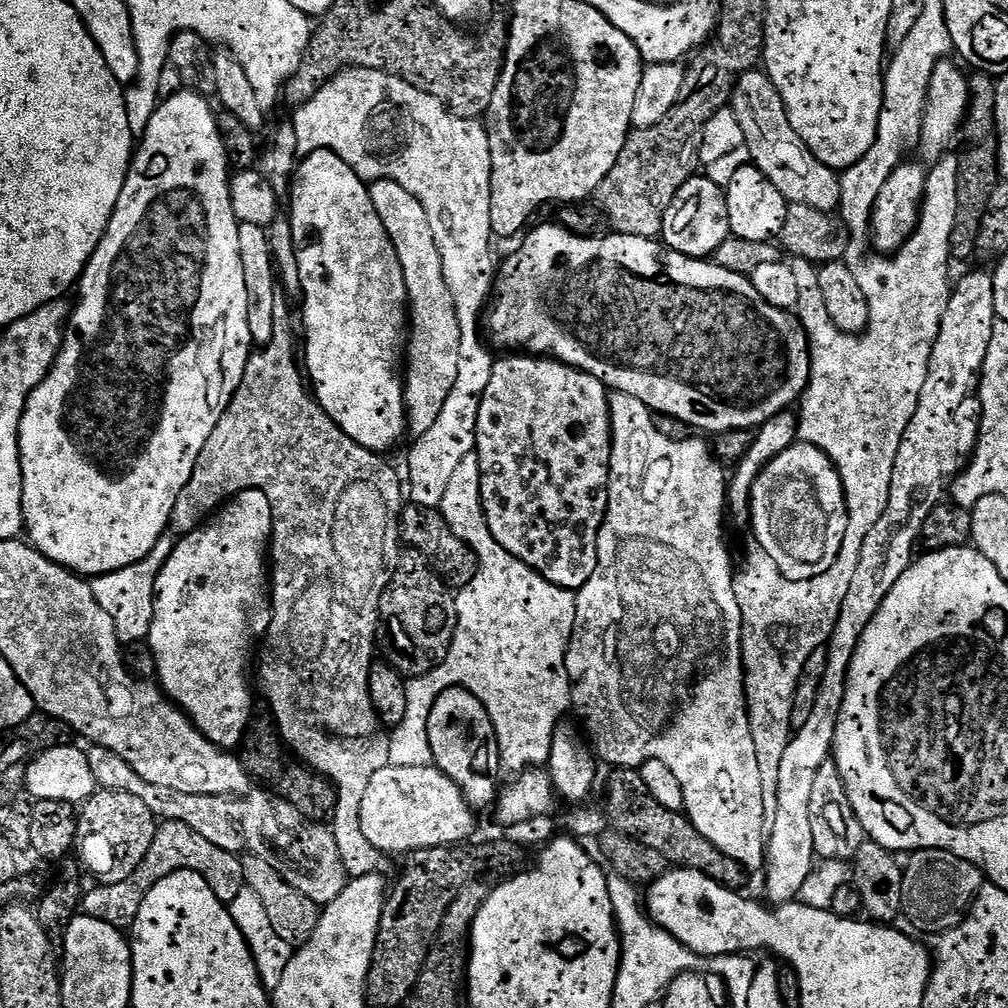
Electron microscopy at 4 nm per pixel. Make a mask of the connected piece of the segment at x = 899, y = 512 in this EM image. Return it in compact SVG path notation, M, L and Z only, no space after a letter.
M980 268L977 272L966 273L957 284L955 281L948 294L934 350L930 354L926 386L922 386L918 410L914 410L914 418L910 418L910 426L906 426L906 434L898 446L898 458L894 458L886 510L878 518L878 526L866 534L862 544L858 566L854 570L854 582L850 582L850 590L846 598L842 598L842 610L838 610L832 637L826 645L826 674L822 674L822 682L815 685L816 697L812 700L812 709L801 724L799 721L792 741L786 746L786 754L782 754L782 766L778 768L778 790L774 793L776 813L773 816L771 813L770 827L766 832L768 896L773 905L795 901L804 883L812 876L812 863L818 860L814 850L814 834L810 831L810 794L818 766L826 763L832 755L838 714L846 696L846 682L854 650L866 626L870 626L870 618L878 614L878 606L882 606L894 583L912 563L912 550L914 544L919 543L922 522L934 506L943 501L950 481L965 470L972 453L977 451L976 442L980 439L980 418L983 414L978 395L980 378L996 322L992 272Z

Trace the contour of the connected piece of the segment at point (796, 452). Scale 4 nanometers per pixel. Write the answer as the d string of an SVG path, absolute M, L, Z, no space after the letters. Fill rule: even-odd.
M797 442L782 450L760 471L752 487L750 525L755 543L791 580L809 580L834 566L847 521L844 483L831 458L813 444Z

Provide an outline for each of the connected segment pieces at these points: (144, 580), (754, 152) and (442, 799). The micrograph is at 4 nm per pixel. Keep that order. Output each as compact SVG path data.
M165 534L162 538L158 538L158 542L154 542L154 550L150 550L150 554L146 554L146 558L142 558L122 570L91 577L90 583L94 598L98 602L98 606L102 606L102 610L106 610L106 614L110 614L110 622L114 622L116 637L120 639L121 645L143 645L147 641L150 626L154 622L154 598L156 597L158 574L162 570L162 566L166 566L170 554L175 548L176 540L171 535Z
M753 70L740 73L732 88L730 107L738 114L738 122L742 122L744 146L749 148L751 163L759 172L766 174L770 182L774 182L789 204L805 204L831 213L839 209L840 176L837 169L818 162L806 142L798 138L794 126L790 126L786 106L767 72Z
M389 764L387 768L378 770L378 774L374 774L374 778L370 778L370 786L366 786L366 794L362 797L362 806L360 807L362 834L366 836L366 842L370 842L370 846L374 846L378 851L385 854L391 854L391 852L407 854L427 848L446 848L459 845L461 842L467 841L464 839L476 828L476 820L472 816L475 816L473 809L469 808L468 803L464 801L462 790L450 778L446 778L446 774L442 774L439 768L435 766L396 766Z

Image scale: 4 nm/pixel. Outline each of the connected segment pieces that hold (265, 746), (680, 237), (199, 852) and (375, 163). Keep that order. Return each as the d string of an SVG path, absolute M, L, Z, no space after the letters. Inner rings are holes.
M253 715L249 719L244 738L238 744L238 759L241 766L247 770L249 777L255 783L256 780L260 783L257 785L263 786L275 796L280 796L290 806L294 806L294 810L298 810L302 818L323 825L331 821L336 809L335 786L328 777L321 776L319 772L313 772L307 764L292 755L281 740L271 715Z
M697 174L686 181L664 215L664 247L683 256L703 260L715 257L718 246L722 246L722 242L726 242L731 235L730 210L725 189L715 185L704 174Z
M166 820L157 827L154 842L150 842L150 850L146 853L146 858L142 858L142 862L138 862L138 870L134 870L134 874L130 874L130 878L126 878L126 882L92 886L96 888L90 889L89 892L87 889L83 893L83 915L101 919L102 922L108 922L110 926L121 930L131 929L132 923L136 920L136 912L142 906L146 894L150 894L150 890L154 890L154 886L158 882L162 882L162 878L182 870L202 874L202 878L206 878L210 890L214 890L218 902L222 902L226 906L232 904L234 898L238 898L238 894L246 886L242 874L242 859L237 853L222 850L218 846L214 846L214 842L206 842L206 838L202 838L202 834L190 830L182 822Z
M349 68L339 72L324 84L308 103L299 105L295 112L290 126L295 132L296 153L299 157L309 156L318 149L330 150L338 154L338 158L342 158L342 162L346 162L346 166L350 166L350 170L354 170L354 174L358 174L361 180L393 180L398 182L398 186L410 190L410 194L414 194L414 198L422 202L426 218L430 218L430 230L434 230L434 242L438 246L438 254L442 254L446 286L450 286L450 294L454 298L458 314L458 378L454 378L454 387L446 398L446 406L442 406L442 414L438 414L438 422L434 422L434 426L430 426L426 434L415 437L416 445L408 452L406 488L407 491L408 488L412 491L411 503L439 509L442 494L446 494L446 486L454 470L458 468L462 458L473 455L476 451L478 410L482 394L486 394L486 386L490 386L494 363L494 356L488 353L489 345L482 339L481 332L482 317L486 312L486 297L489 295L494 274L494 256L490 251L494 237L490 226L492 163L488 129L479 119L462 120L455 116L442 102L438 102L438 98L410 86L410 82L391 76L388 72L369 68Z

